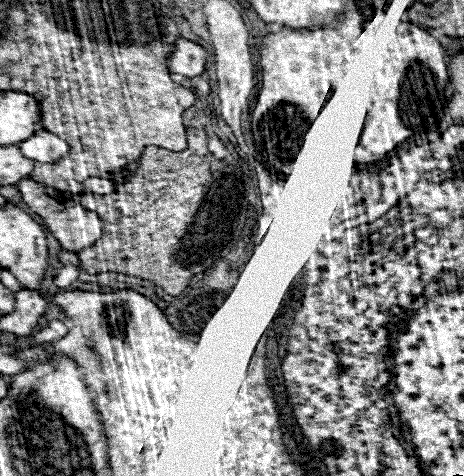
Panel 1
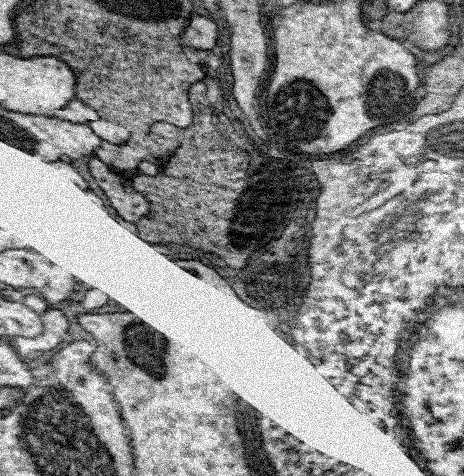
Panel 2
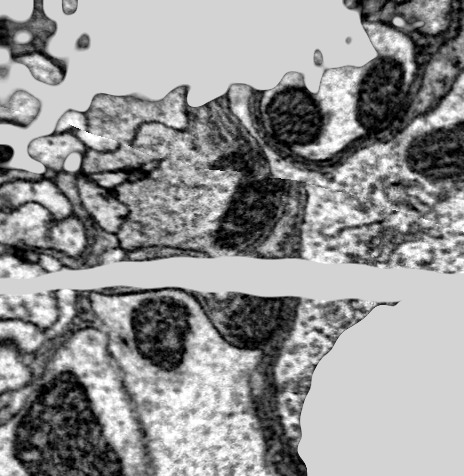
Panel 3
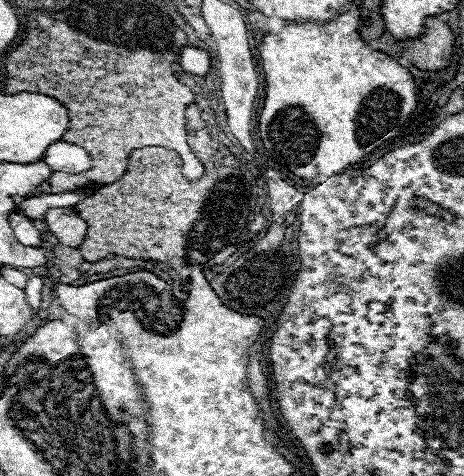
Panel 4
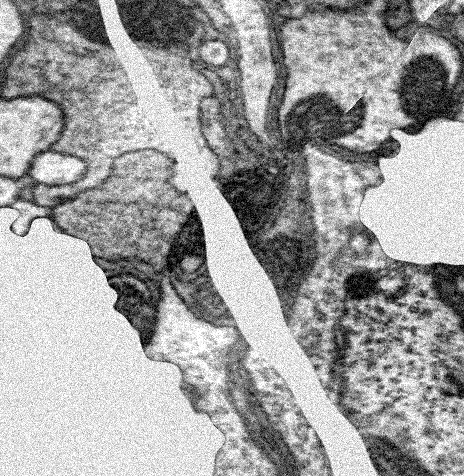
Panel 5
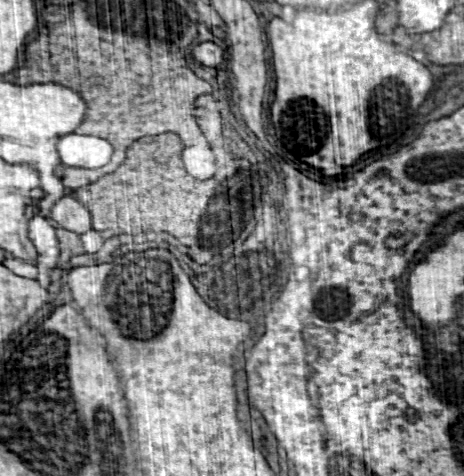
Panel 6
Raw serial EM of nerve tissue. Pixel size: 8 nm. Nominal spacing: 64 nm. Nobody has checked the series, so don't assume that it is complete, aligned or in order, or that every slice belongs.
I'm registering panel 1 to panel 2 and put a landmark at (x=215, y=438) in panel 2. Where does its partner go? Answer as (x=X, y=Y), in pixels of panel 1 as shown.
(x=246, y=393)

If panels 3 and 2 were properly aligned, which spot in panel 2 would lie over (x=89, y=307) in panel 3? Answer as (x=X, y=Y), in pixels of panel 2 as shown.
(x=73, y=323)

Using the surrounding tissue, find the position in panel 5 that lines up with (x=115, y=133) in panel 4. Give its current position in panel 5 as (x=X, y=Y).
(x=109, y=138)

